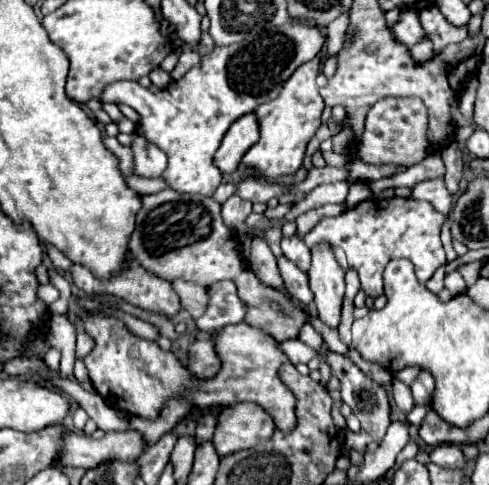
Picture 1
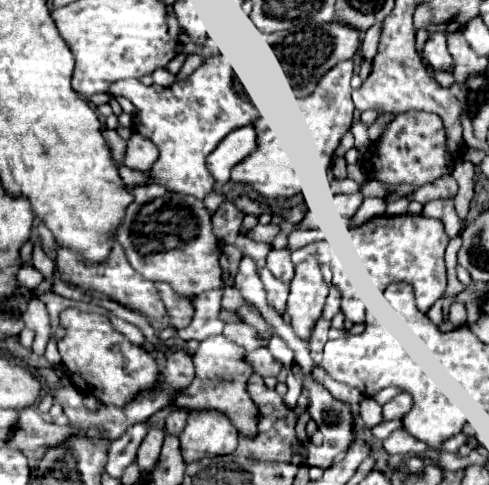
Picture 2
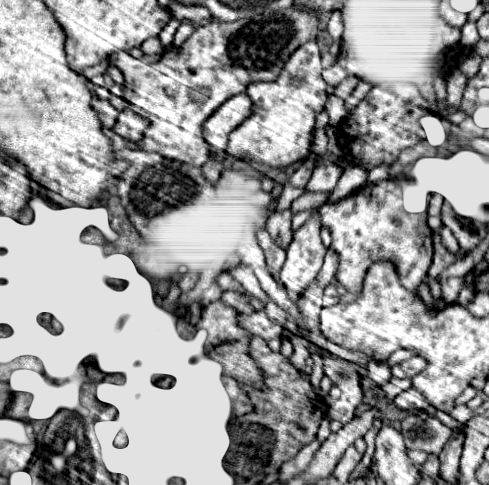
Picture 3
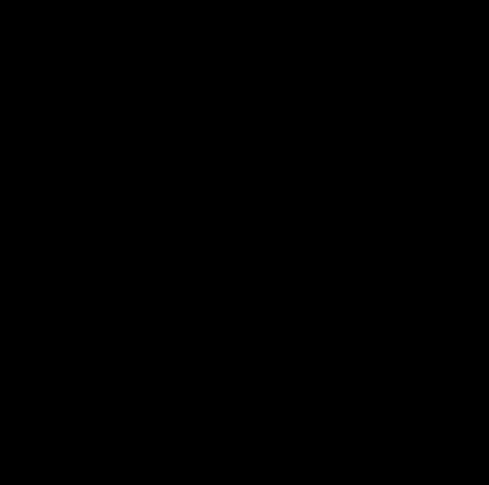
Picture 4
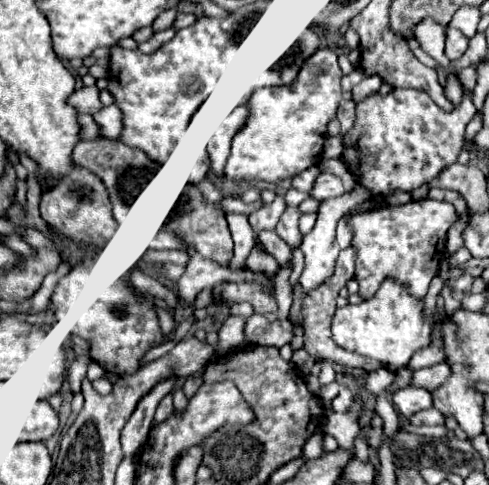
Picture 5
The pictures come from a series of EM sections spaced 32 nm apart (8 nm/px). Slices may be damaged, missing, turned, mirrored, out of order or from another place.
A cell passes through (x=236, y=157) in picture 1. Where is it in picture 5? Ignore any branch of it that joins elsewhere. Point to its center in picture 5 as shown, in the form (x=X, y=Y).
(x=219, y=140)

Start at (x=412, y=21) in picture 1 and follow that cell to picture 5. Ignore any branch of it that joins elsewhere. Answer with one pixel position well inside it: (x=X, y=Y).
(x=432, y=34)

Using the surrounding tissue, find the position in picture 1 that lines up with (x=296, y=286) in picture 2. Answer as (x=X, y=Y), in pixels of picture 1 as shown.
(x=315, y=269)

